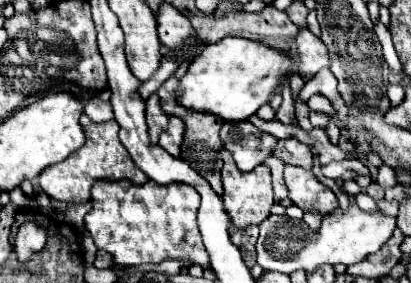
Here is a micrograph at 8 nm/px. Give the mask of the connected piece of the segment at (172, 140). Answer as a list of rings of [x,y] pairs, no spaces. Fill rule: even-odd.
[[[170,116],[170,124],[168,130],[160,134],[160,146],[174,158],[180,158],[180,146],[182,146],[182,138],[184,138],[184,122],[176,116]]]

